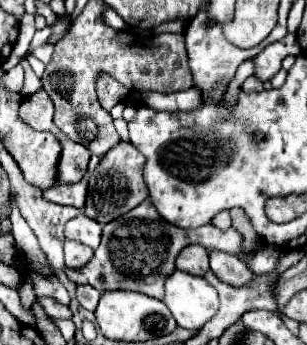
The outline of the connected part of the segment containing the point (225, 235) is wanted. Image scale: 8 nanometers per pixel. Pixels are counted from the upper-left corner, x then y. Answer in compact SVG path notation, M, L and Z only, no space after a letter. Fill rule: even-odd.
M145 199L137 209L129 211L123 219L115 219L103 225L101 243L93 259L81 269L67 269L67 275L73 283L77 285L87 283L101 293L113 291L113 289L125 289L125 291L137 291L137 293L145 293L149 297L161 299L163 283L175 271L175 259L177 259L177 269L187 271L191 275L205 275L209 271L209 251L207 249L225 251L229 255L243 259L247 265L253 259L251 251L243 249L243 235L233 225L225 231L215 227L213 223L201 225L197 229L179 229L171 225L169 221L161 219L153 203ZM193 243L199 243L199 245L193 245Z

